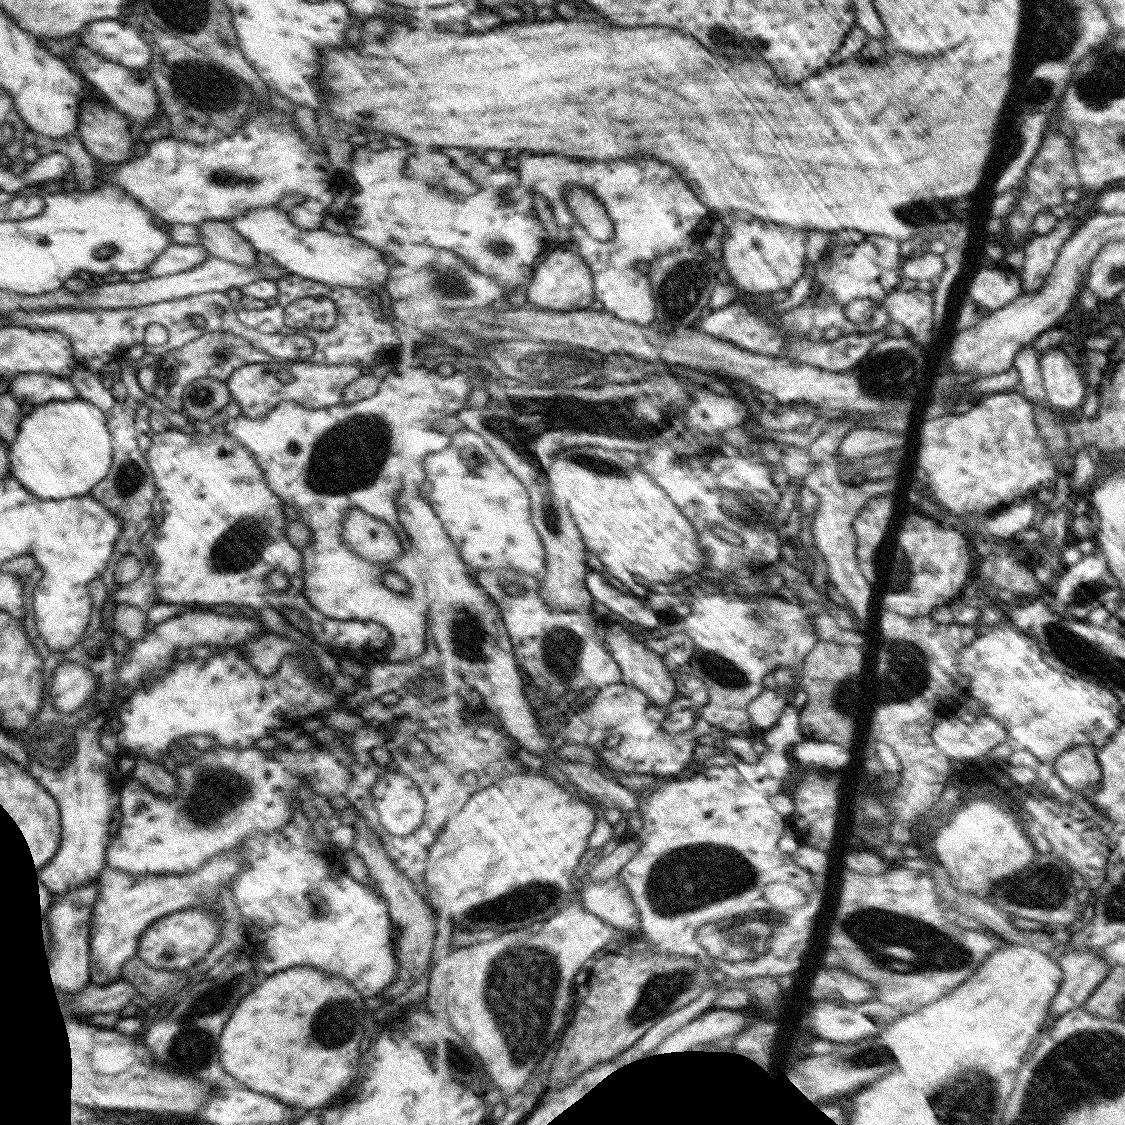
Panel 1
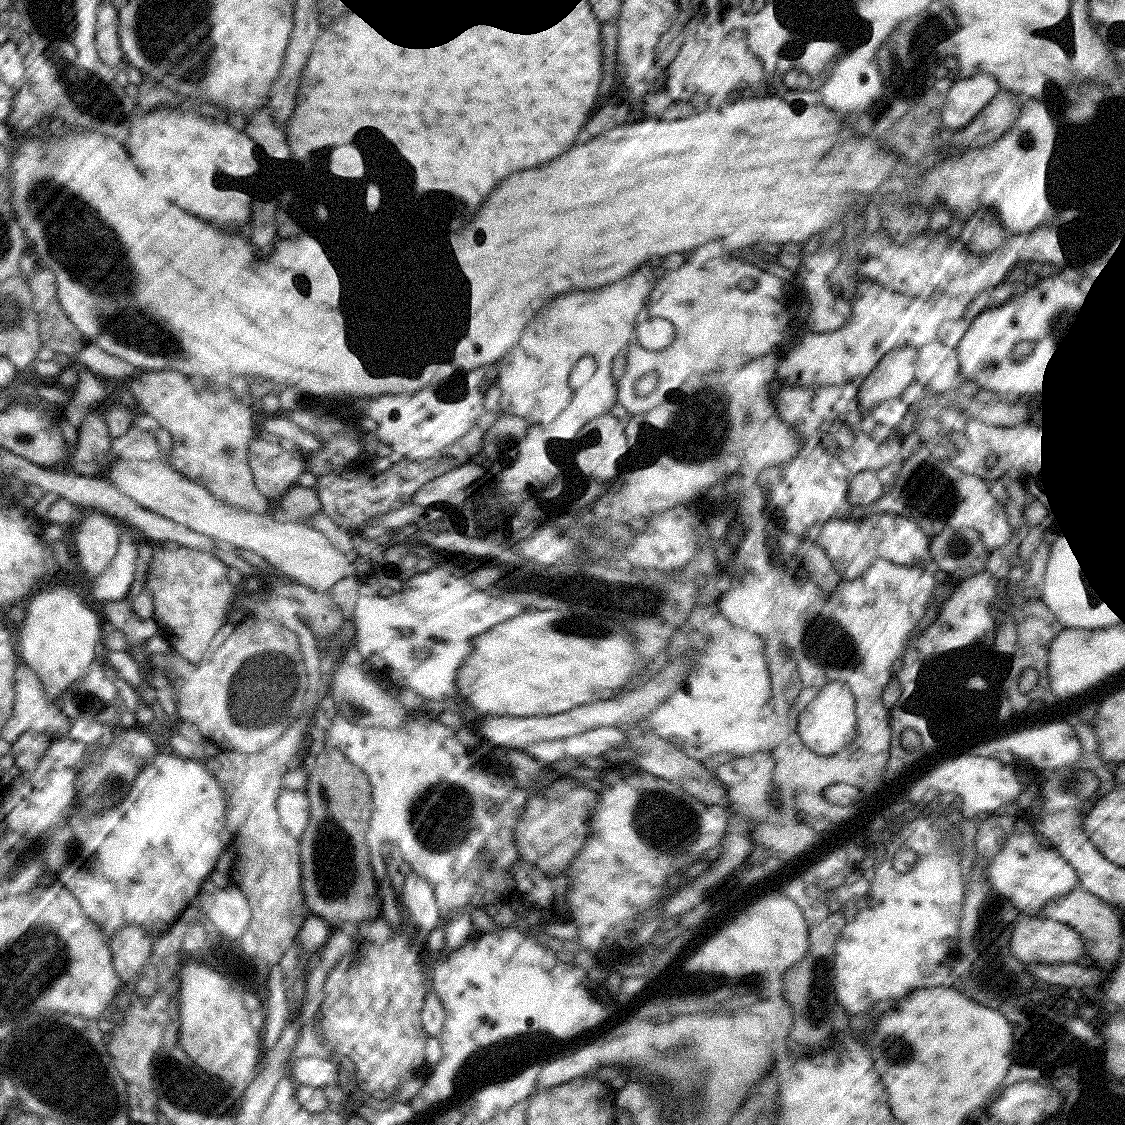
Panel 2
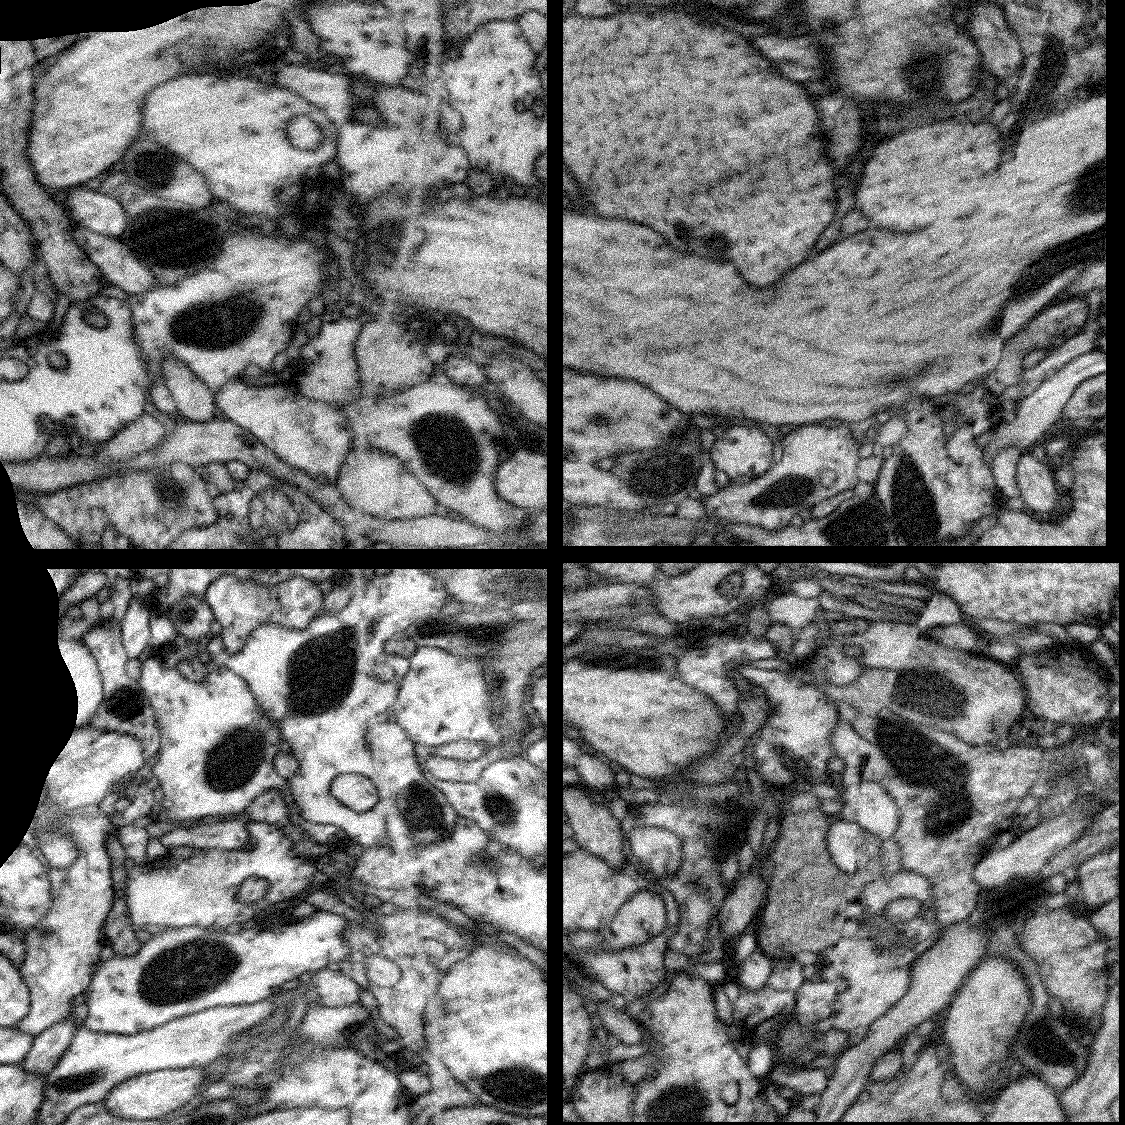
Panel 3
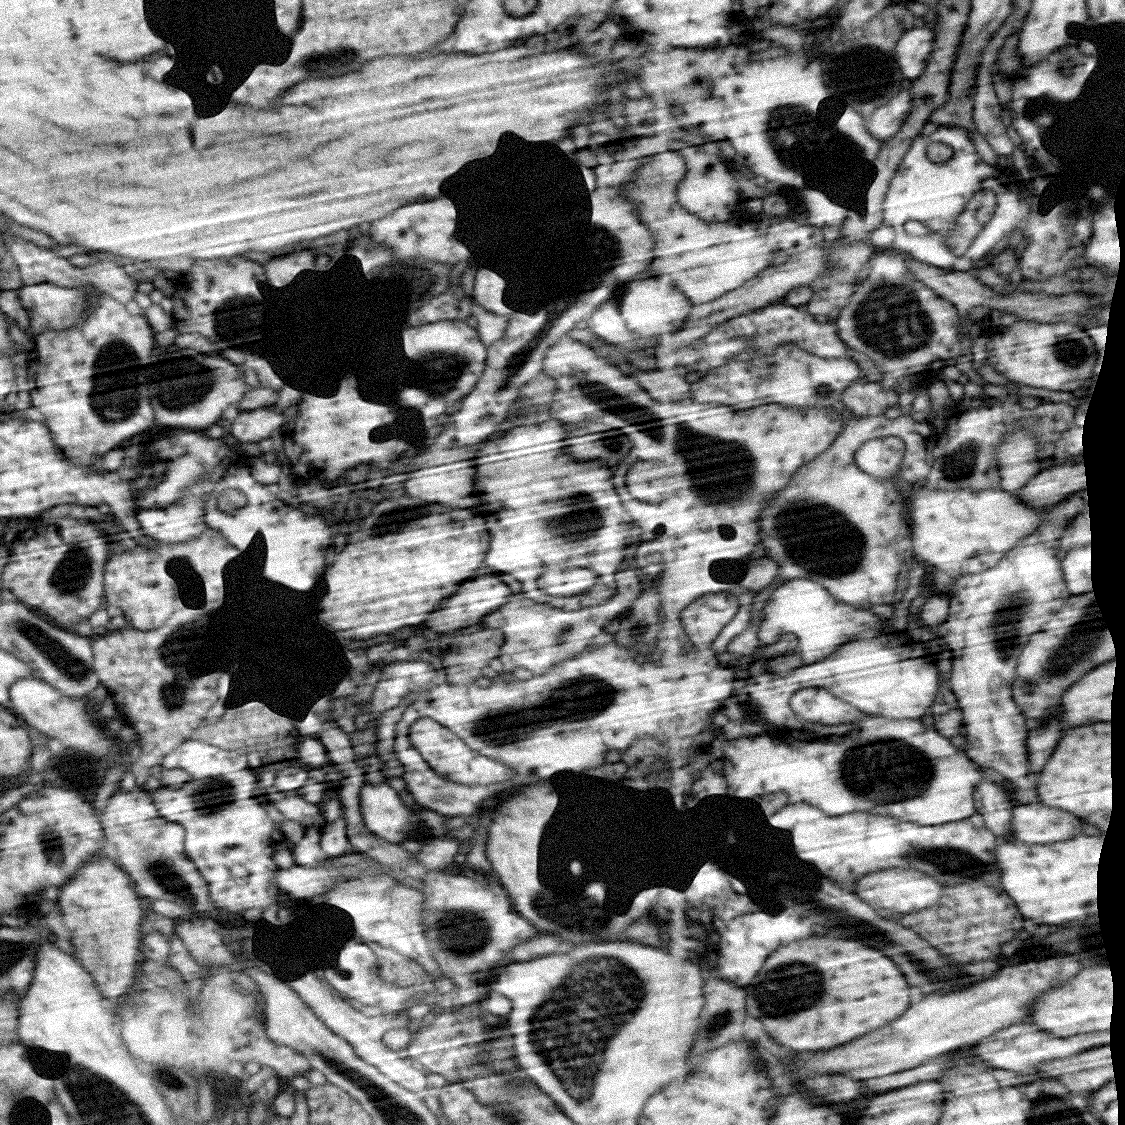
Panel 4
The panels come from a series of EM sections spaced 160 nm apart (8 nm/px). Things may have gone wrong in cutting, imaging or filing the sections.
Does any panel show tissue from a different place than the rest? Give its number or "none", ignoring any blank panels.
none

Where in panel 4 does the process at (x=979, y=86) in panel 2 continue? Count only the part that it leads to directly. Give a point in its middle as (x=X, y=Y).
(x=912, y=50)

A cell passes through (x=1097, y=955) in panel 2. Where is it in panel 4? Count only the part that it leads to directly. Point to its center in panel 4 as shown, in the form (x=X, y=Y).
(x=844, y=848)

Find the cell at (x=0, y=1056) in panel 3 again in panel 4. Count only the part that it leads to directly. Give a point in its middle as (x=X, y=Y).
(x=1033, y=824)

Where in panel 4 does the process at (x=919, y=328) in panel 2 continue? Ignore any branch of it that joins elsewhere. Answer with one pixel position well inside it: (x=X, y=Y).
(x=706, y=260)

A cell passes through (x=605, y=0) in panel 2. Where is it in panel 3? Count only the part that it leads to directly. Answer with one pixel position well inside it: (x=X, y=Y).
(x=536, y=28)

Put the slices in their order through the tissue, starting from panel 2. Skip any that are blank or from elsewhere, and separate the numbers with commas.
2, 1, 3, 4

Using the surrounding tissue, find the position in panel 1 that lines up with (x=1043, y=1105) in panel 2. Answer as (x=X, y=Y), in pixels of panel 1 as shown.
(x=191, y=1112)

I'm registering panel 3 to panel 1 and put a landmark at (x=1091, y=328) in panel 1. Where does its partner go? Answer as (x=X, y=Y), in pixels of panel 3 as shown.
(x=1063, y=448)

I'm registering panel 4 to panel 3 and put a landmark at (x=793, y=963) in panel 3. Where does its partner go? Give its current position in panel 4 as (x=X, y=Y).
(x=275, y=776)

